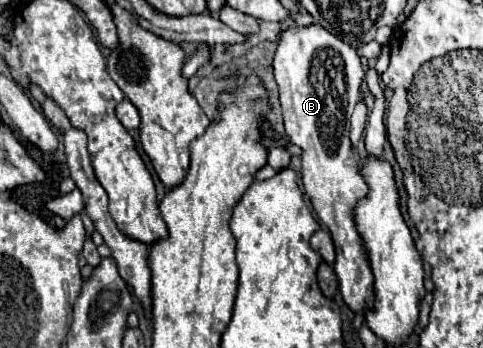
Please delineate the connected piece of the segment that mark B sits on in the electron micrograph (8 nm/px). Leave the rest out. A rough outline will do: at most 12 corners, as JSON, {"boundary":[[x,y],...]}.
{"boundary":[[318,24],[280,32],[274,78],[304,190],[354,314],[374,278],[352,210],[360,56]]}

